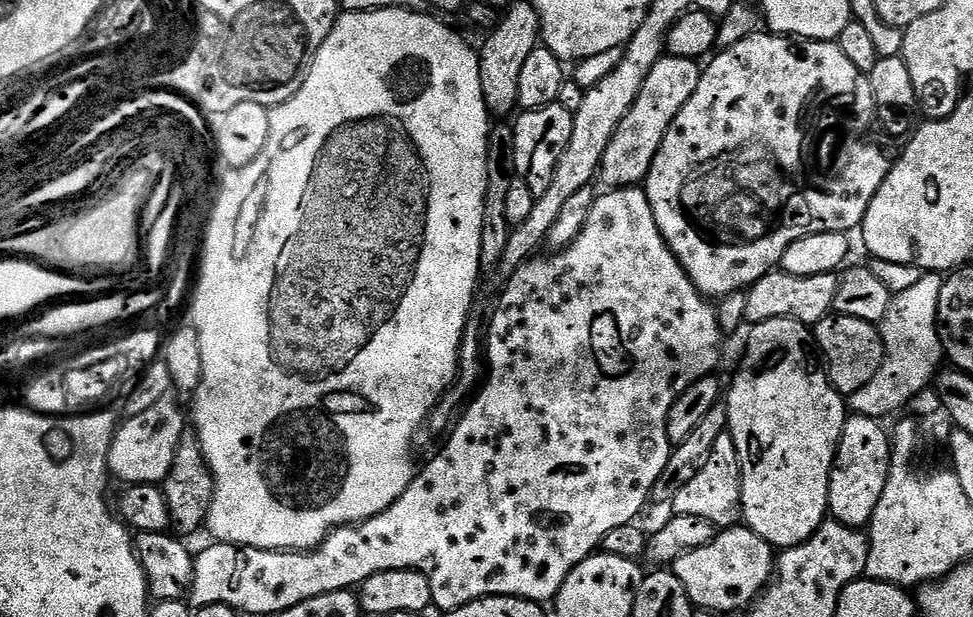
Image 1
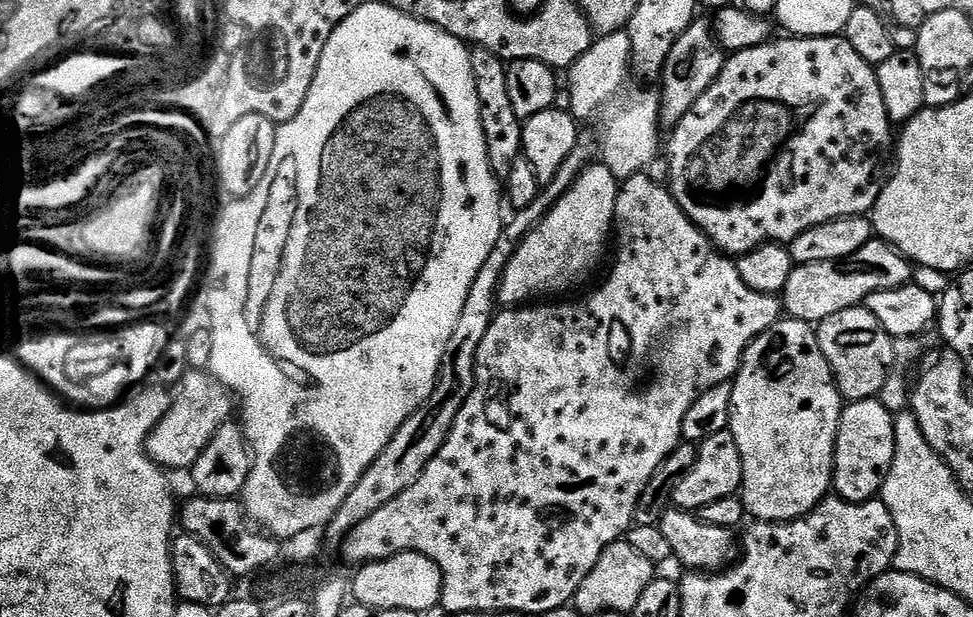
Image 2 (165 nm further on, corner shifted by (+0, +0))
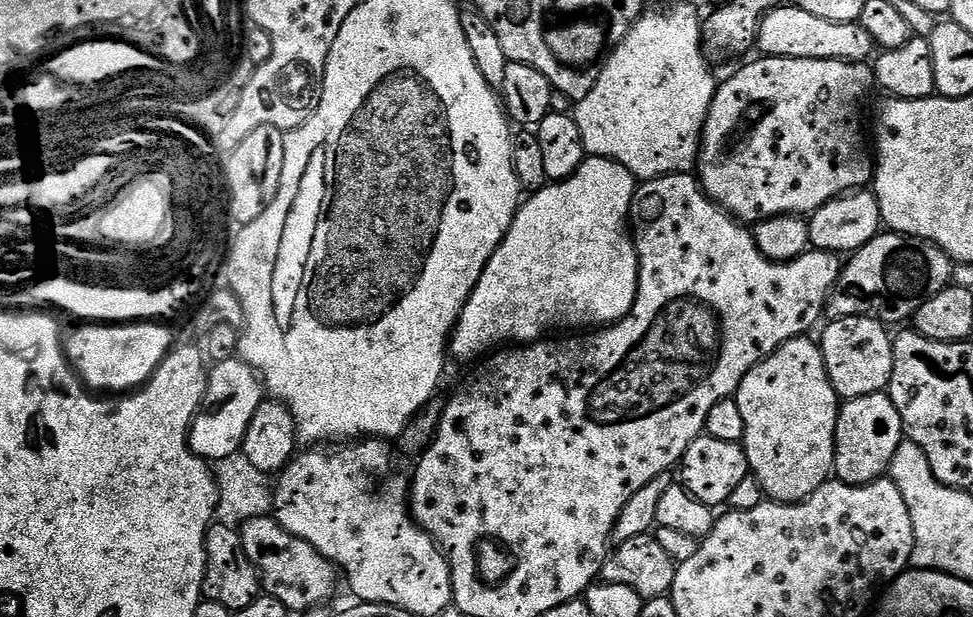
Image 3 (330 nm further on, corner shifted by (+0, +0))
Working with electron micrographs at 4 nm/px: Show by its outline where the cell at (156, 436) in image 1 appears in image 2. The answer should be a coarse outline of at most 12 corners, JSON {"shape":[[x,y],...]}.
{"shape":[[190,370],[146,451],[190,470],[234,400],[215,376]]}

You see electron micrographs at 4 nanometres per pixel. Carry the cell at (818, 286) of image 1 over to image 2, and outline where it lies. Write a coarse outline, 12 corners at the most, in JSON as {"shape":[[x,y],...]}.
{"shape":[[873,238],[845,260],[796,264],[791,319],[819,326],[901,288],[913,265]]}

